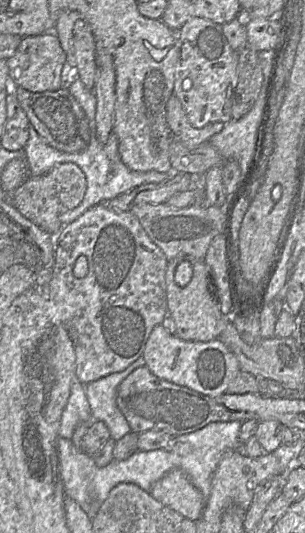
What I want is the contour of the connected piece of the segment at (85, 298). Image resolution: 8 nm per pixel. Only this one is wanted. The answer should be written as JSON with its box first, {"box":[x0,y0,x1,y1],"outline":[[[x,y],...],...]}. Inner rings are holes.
{"box":[49,203,167,384],"outline":[[[102,203],[90,207],[76,220],[64,225],[55,236],[49,294],[72,341],[76,359],[75,377],[82,384],[121,372],[142,356],[150,333],[162,323],[167,313],[167,263],[163,251],[149,238],[134,214],[129,210],[117,211]],[[80,255],[86,256],[88,261],[88,272],[84,278],[73,275],[74,263]]]}

